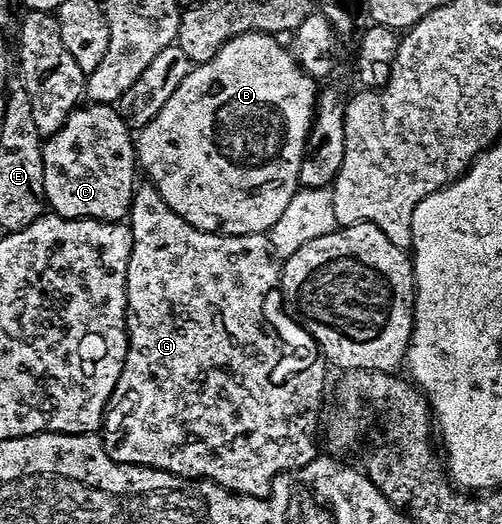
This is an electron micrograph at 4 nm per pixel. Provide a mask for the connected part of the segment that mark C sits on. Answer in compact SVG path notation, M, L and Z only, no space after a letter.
M88 103L87 105L77 106L76 110L71 111L56 135L49 135L42 143L44 152L42 153L42 165L44 166L44 197L47 206L55 214L63 219L102 219L105 223L115 223L127 220L128 210L132 207L132 193L137 186L138 180L138 160L136 158L136 145L133 132L125 125L120 116L119 110L115 106L107 103Z

